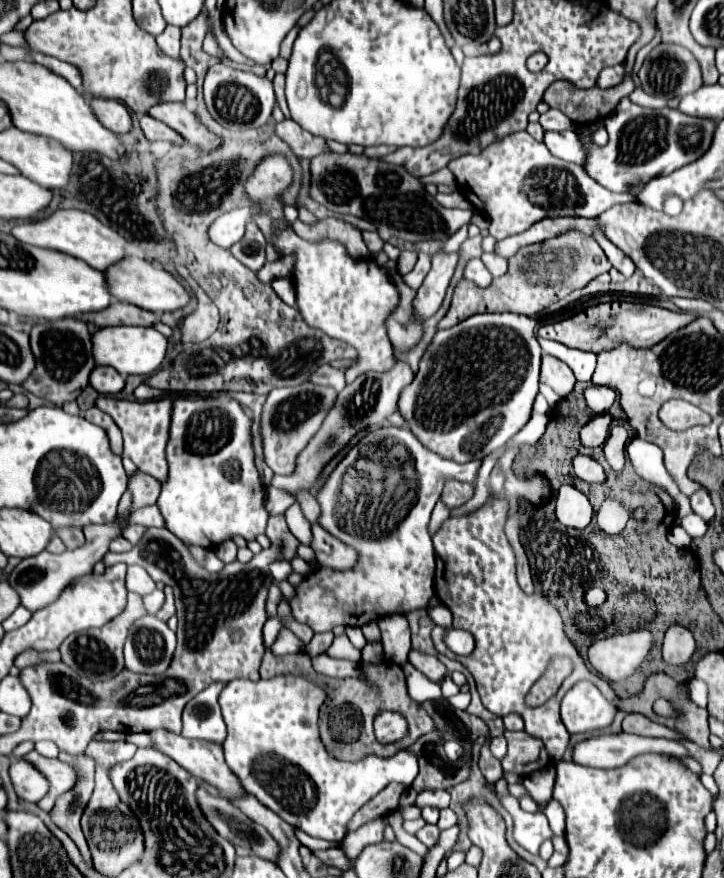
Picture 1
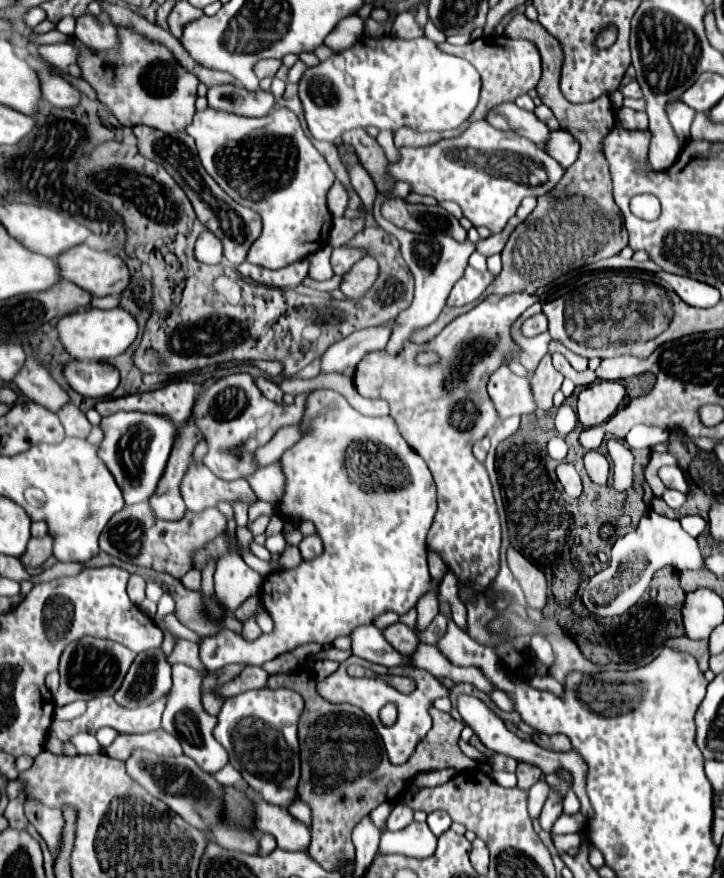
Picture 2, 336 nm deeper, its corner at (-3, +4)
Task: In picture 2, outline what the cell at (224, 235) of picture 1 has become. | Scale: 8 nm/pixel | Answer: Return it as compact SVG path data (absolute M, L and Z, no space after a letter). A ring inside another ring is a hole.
M203 230L195 242L195 258L203 264L219 264L223 260L221 242L209 230Z

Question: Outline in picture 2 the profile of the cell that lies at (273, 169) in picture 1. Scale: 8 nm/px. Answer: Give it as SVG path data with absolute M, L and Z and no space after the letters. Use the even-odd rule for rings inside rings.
M207 108L195 114L185 132L195 138L199 160L211 178L235 202L261 216L261 236L253 242L247 262L277 270L307 258L327 244L331 230L327 192L335 174L289 108L275 108L263 118L245 118Z

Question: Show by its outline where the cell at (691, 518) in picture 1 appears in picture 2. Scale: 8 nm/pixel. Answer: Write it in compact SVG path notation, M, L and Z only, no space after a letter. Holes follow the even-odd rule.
M667 488L661 498L663 498L663 500L667 502L667 506L671 506L673 510L679 510L679 508L683 506L683 502L685 502L685 494L683 494L683 492L677 492L677 490L673 490L673 488Z

